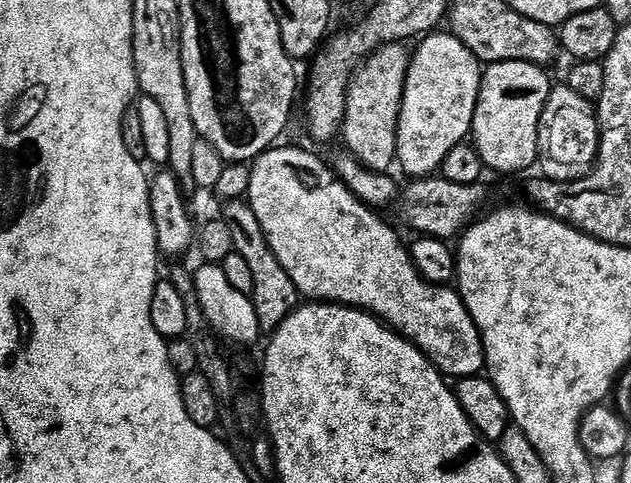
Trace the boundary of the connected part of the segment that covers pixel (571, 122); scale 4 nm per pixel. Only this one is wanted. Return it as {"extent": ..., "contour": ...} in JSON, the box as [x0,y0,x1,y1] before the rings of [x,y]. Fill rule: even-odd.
{"extent":[542,85,599,181],"contour":[[[557,85],[551,90],[545,111],[542,112],[542,121],[545,128],[544,154],[560,169],[554,173],[554,180],[572,181],[588,175],[598,160],[599,152],[598,116],[594,108],[569,85]]]}

